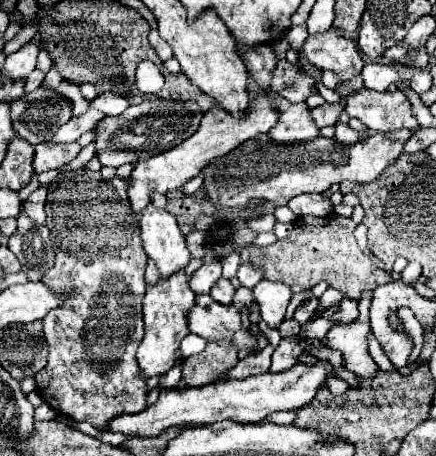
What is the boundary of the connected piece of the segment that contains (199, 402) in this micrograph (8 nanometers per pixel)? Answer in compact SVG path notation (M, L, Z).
M319 361L317 365L295 363L291 369L283 373L261 373L251 375L245 379L225 379L215 381L203 387L187 387L183 391L163 389L157 403L149 405L141 413L127 413L117 415L115 419L107 421L107 431L123 433L131 437L159 437L163 431L171 427L185 427L185 425L205 425L215 423L221 419L235 419L235 423L255 423L275 411L295 411L307 405L321 383L325 383L327 373L333 373L327 361Z

